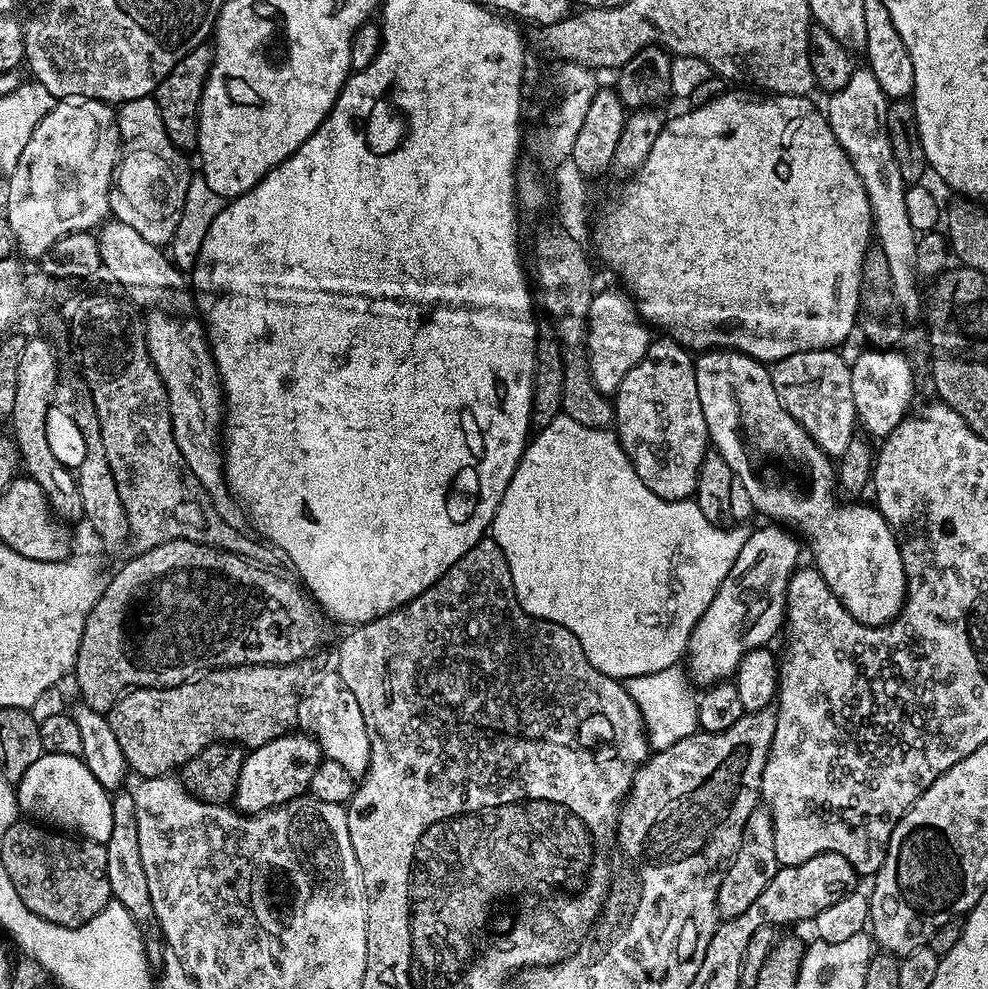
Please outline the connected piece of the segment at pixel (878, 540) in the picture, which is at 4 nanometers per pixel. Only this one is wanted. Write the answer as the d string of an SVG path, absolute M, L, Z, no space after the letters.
M704 350L695 357L696 369L694 378L698 382L698 402L702 402L702 418L706 418L708 427L708 438L711 447L720 453L720 457L730 466L733 477L742 486L746 486L746 494L750 494L750 502L754 502L756 512L759 515L769 516L769 521L775 522L780 526L790 526L793 533L799 534L812 547L814 567L822 574L826 586L836 595L837 601L842 605L845 613L857 620L860 624L868 624L873 628L879 624L891 624L895 616L900 615L904 608L904 598L908 595L908 579L904 573L904 563L900 553L900 543L896 541L896 535L892 532L892 527L886 522L886 518L880 513L879 508L868 504L856 504L860 502L844 502L840 504L841 497L838 495L838 472L834 467L833 461L823 452L818 445L804 433L804 427L778 402L778 394L774 390L771 371L761 361L750 358L741 352L729 352L727 350Z

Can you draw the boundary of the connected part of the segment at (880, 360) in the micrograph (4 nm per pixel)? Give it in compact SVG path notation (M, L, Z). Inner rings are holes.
M866 348L850 365L857 421L877 438L888 436L909 415L914 396L914 371L911 359L899 349Z

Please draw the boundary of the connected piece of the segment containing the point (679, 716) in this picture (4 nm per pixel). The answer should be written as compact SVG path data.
M677 666L654 674L642 674L623 681L623 686L630 694L644 720L644 731L648 733L649 745L661 752L682 738L693 736L700 727L697 697L693 694L694 685L685 669Z

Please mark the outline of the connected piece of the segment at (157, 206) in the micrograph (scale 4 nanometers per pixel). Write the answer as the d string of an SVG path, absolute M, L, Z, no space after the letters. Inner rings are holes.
M152 96L126 100L119 105L116 125L120 131L120 159L112 178L112 191L108 194L108 207L117 220L126 222L146 242L161 246L171 245L178 218L182 218L182 205L194 172L188 169L189 157L180 151L166 135L162 114Z

